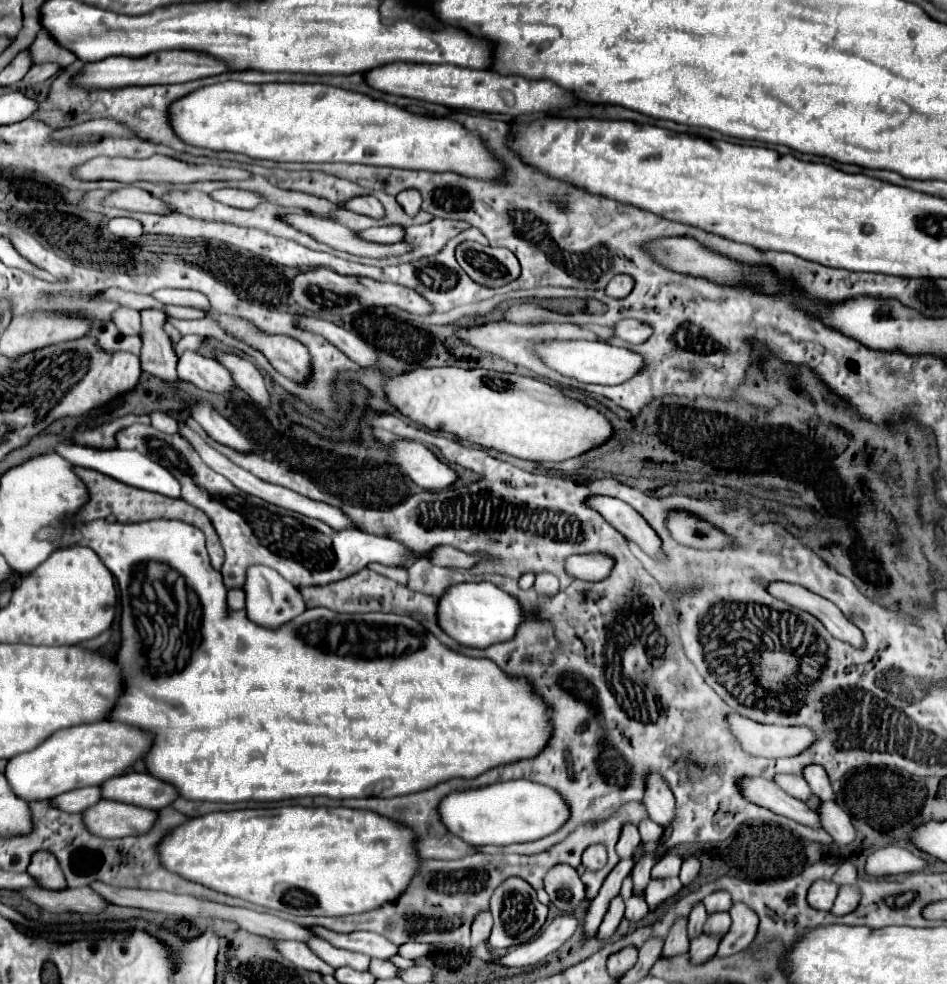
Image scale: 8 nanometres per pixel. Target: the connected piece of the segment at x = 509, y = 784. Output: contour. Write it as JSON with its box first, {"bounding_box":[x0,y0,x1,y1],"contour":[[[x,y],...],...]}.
{"bounding_box":[440,779,570,845],"contour":[[[528,779],[494,783],[476,791],[454,791],[440,803],[446,827],[472,845],[512,845],[548,837],[556,833],[568,819],[570,807],[564,797],[546,785]]]}

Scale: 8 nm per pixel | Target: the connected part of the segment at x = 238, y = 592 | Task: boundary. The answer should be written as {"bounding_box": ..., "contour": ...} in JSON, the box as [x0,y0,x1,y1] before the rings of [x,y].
{"bounding_box":[226,589,246,611],"contour":[[[230,589],[228,597],[226,597],[226,603],[228,603],[230,611],[244,609],[244,605],[246,605],[246,593],[244,593],[244,589]]]}

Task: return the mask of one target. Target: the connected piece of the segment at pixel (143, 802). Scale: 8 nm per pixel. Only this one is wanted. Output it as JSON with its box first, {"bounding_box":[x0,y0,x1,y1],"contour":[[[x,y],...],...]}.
{"bounding_box":[100,771,178,811],"contour":[[[138,771],[110,779],[100,787],[104,787],[104,799],[116,799],[156,811],[168,807],[178,799],[178,789],[172,783]]]}

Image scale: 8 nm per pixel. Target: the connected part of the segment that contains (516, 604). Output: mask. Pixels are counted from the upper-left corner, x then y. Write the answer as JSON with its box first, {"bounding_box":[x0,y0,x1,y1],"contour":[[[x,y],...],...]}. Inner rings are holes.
{"bounding_box":[438,581,534,647],"contour":[[[482,581],[482,583],[460,583],[450,587],[442,597],[440,597],[440,607],[438,607],[438,623],[440,627],[458,643],[462,645],[472,645],[472,647],[488,647],[492,643],[500,641],[510,641],[518,627],[534,619],[522,605],[520,601],[496,587],[494,583]]]}

